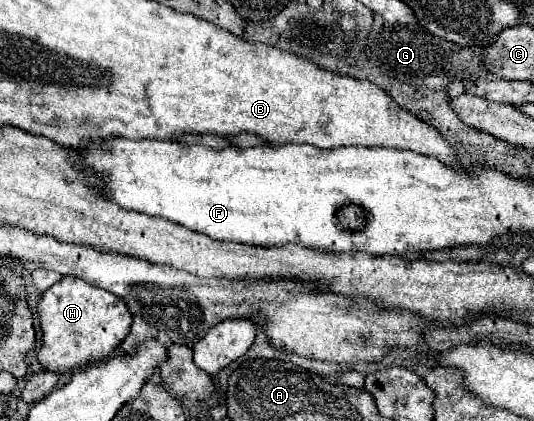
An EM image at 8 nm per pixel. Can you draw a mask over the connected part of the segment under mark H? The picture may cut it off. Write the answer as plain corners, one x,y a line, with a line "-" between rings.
74,275
62,277
62,281
54,283
38,303
40,327
42,327
42,349
38,353
38,361
48,371
66,373
68,369
82,367
90,363
90,359
106,359
112,351
124,341
130,333
132,315
126,303
98,289

